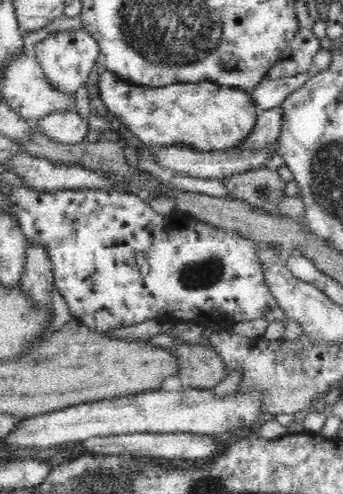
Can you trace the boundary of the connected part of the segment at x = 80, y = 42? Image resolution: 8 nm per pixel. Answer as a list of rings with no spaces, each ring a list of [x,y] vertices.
[[[86,30],[57,32],[35,44],[34,56],[41,64],[50,85],[64,95],[76,95],[89,81],[90,70],[100,55],[99,42]]]

